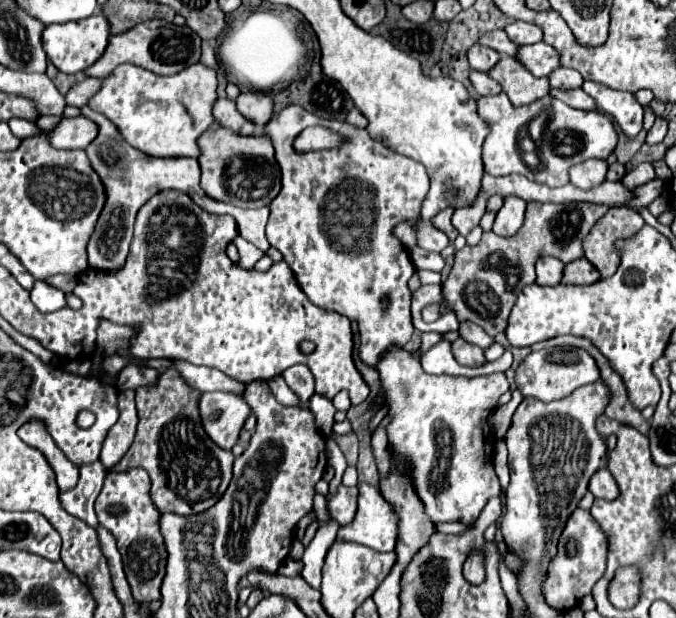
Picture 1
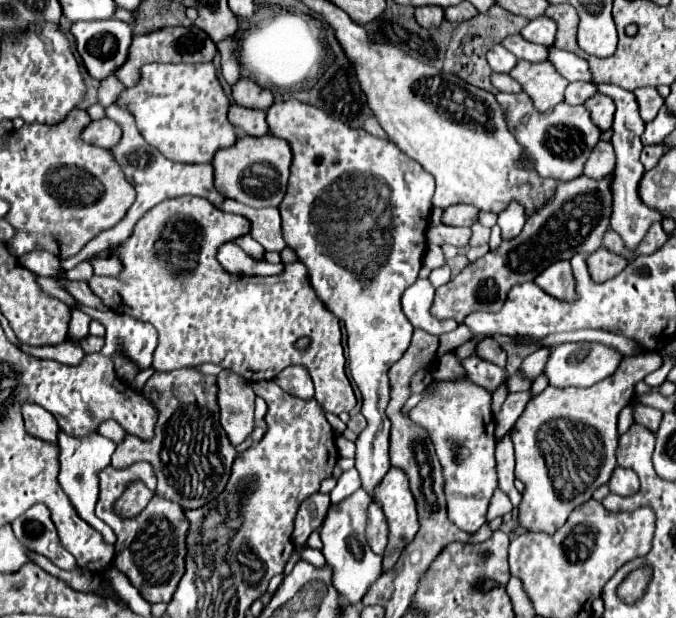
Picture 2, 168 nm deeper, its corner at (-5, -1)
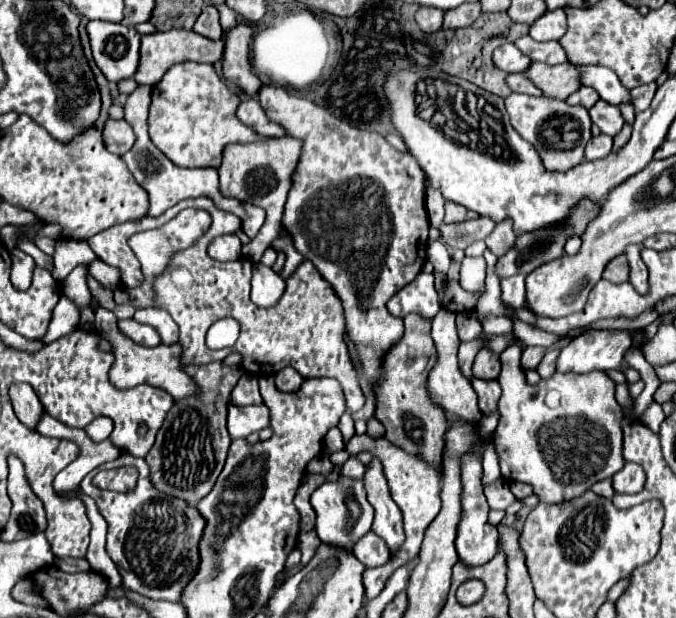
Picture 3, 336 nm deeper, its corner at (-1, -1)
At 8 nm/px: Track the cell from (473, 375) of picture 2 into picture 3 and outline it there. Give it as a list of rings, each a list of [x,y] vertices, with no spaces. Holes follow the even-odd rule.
[[[472,378],[470,380],[476,394],[478,394],[478,404],[480,404],[480,410],[482,412],[492,412],[496,410],[496,404],[498,404],[498,398],[502,394],[502,388],[498,384],[498,380],[482,380],[482,378]]]

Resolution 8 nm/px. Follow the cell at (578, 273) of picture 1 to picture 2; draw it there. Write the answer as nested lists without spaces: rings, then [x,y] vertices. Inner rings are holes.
[[[600,248],[588,258],[590,274],[592,274],[592,280],[596,280],[596,282],[606,282],[606,280],[618,276],[626,268],[626,264],[628,264],[628,258],[614,254],[608,248]]]

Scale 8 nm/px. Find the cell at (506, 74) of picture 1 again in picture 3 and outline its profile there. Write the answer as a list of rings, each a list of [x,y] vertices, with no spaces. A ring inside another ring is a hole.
[[[532,62],[524,74],[534,82],[536,88],[542,90],[546,98],[566,100],[574,90],[580,88],[578,74],[570,62],[556,64],[556,66]]]

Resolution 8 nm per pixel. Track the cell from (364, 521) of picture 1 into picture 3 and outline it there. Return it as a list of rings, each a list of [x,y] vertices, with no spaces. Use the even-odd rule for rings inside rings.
[[[367,434],[360,436],[354,435],[347,443],[345,449],[349,454],[368,451],[371,454],[376,454],[382,460],[384,472],[386,472],[386,478],[388,478],[392,500],[398,504],[398,508],[402,512],[402,518],[404,518],[404,534],[406,534],[404,546],[400,546],[400,550],[396,550],[396,554],[392,554],[392,558],[384,566],[366,568],[364,574],[362,574],[364,588],[366,588],[366,598],[372,600],[372,598],[376,598],[384,590],[386,580],[392,576],[392,572],[396,568],[404,566],[406,562],[412,562],[418,556],[418,550],[420,550],[420,544],[422,544],[422,538],[424,538],[424,530],[426,530],[426,526],[440,512],[440,474],[432,466],[424,464],[418,456],[412,456],[412,454],[408,454],[408,452],[392,446],[384,438],[373,440]]]

